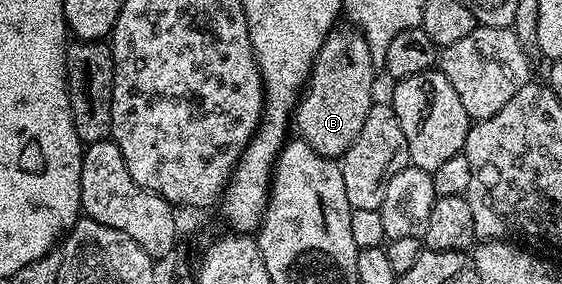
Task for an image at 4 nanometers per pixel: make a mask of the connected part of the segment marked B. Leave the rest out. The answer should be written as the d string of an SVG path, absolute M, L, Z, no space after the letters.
M356 27L349 29L334 28L332 34L323 43L319 55L313 61L313 69L305 82L304 90L298 100L295 110L295 129L298 129L300 140L306 141L319 155L339 159L355 143L359 131L363 131L363 123L367 119L367 111L375 104L373 97L373 64L375 58L365 36Z

